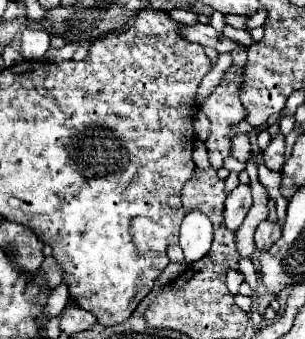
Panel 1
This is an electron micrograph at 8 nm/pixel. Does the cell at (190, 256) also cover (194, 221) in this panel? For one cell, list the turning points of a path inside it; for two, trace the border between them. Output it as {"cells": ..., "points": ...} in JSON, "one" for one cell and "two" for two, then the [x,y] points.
{"cells":"one","points":[[193,239]]}

